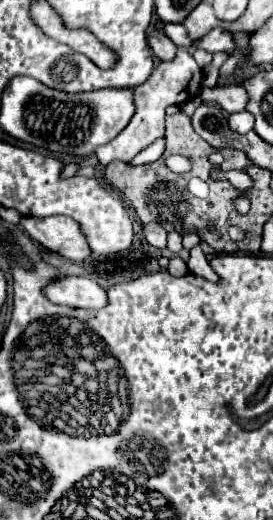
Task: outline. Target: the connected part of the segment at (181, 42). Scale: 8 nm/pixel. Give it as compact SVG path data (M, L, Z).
M164 23L164 31L166 31L166 35L178 45L178 47L190 47L192 43L190 43L190 39L186 37L186 31L184 31L184 27L180 25L180 23Z

